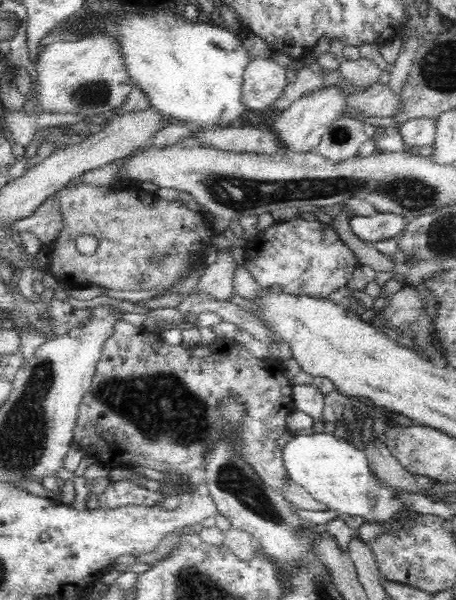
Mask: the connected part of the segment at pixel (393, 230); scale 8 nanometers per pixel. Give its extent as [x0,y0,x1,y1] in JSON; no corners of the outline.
[349,211,407,245]

